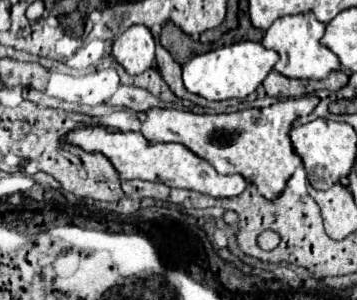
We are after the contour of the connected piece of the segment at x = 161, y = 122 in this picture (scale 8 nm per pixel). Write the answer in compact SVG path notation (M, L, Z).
M305 95L305 97L297 97L297 99L281 99L261 111L259 109L245 109L245 111L227 113L227 115L197 115L191 111L177 111L177 109L149 109L141 119L141 123L143 123L141 133L153 143L183 143L195 155L209 161L219 175L239 173L247 181L257 185L259 193L265 199L275 199L277 195L281 195L281 191L283 191L287 179L293 175L293 171L301 165L301 159L291 143L289 131L291 131L295 119L313 113L317 103L319 103L319 97Z

